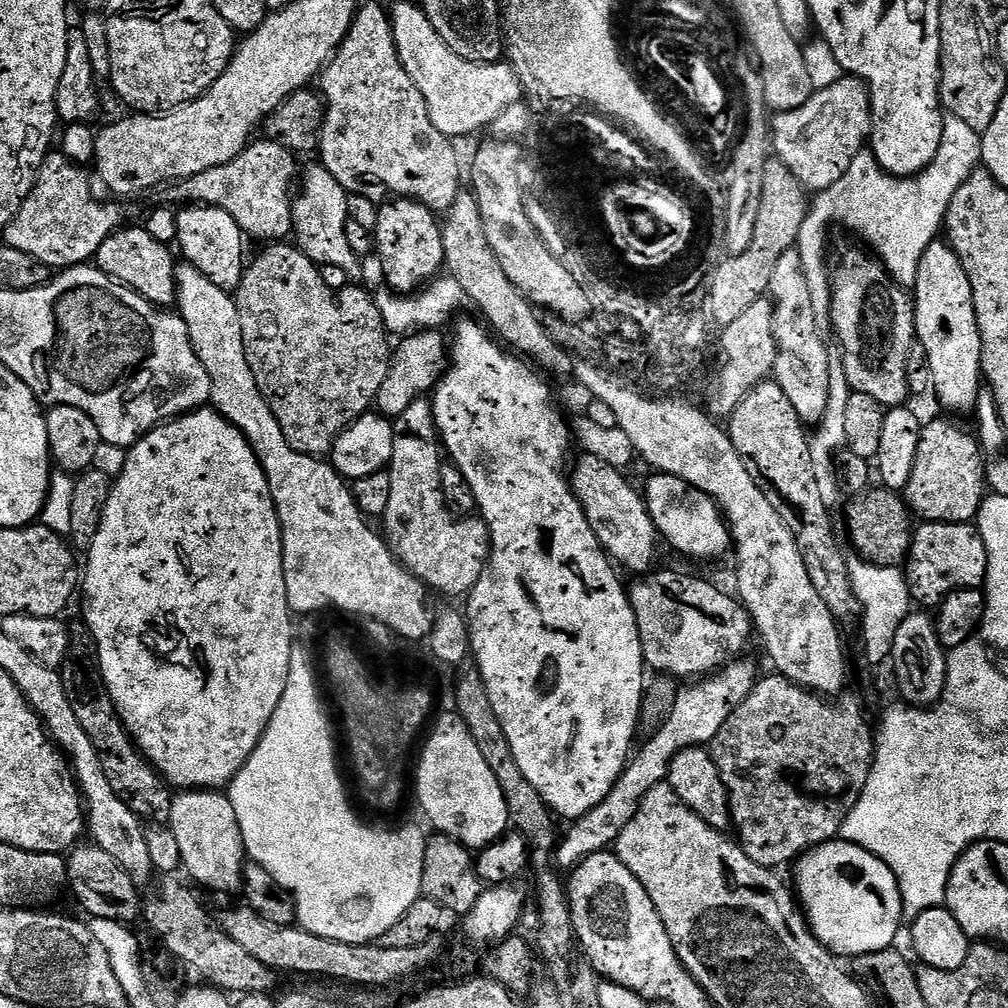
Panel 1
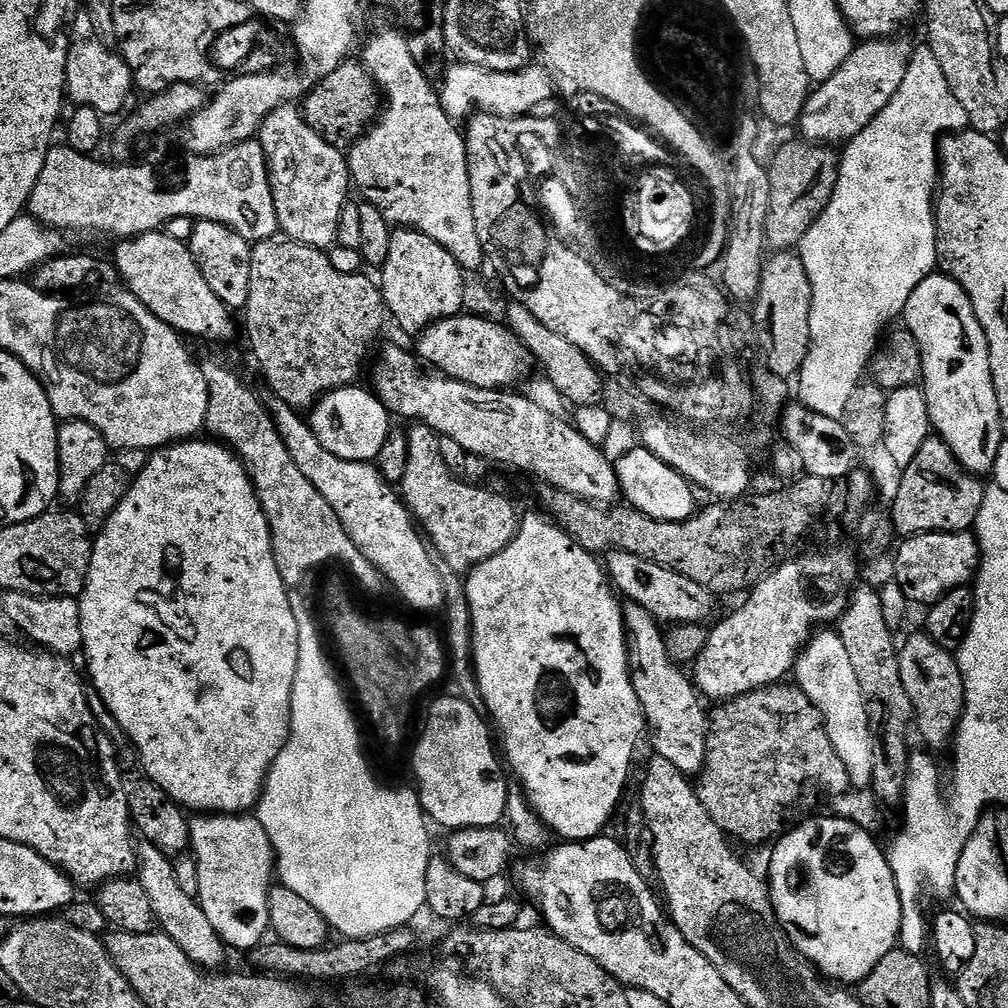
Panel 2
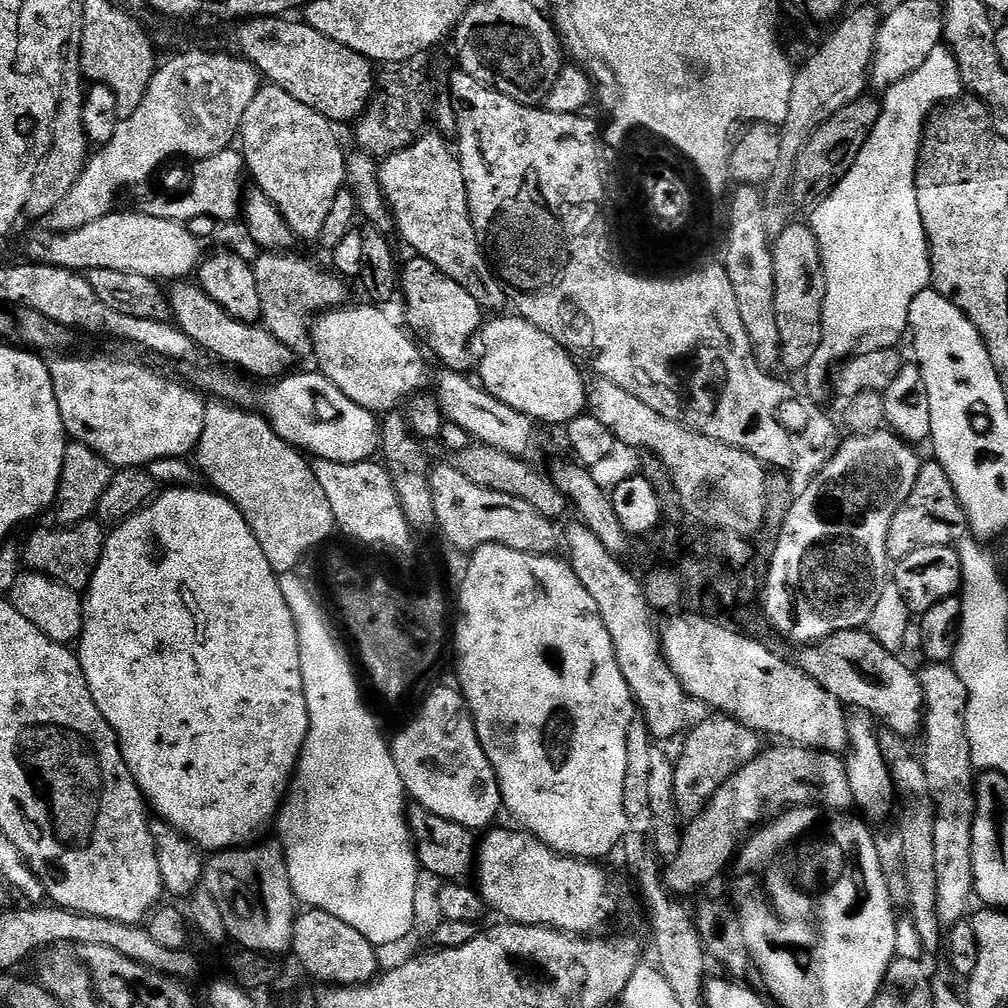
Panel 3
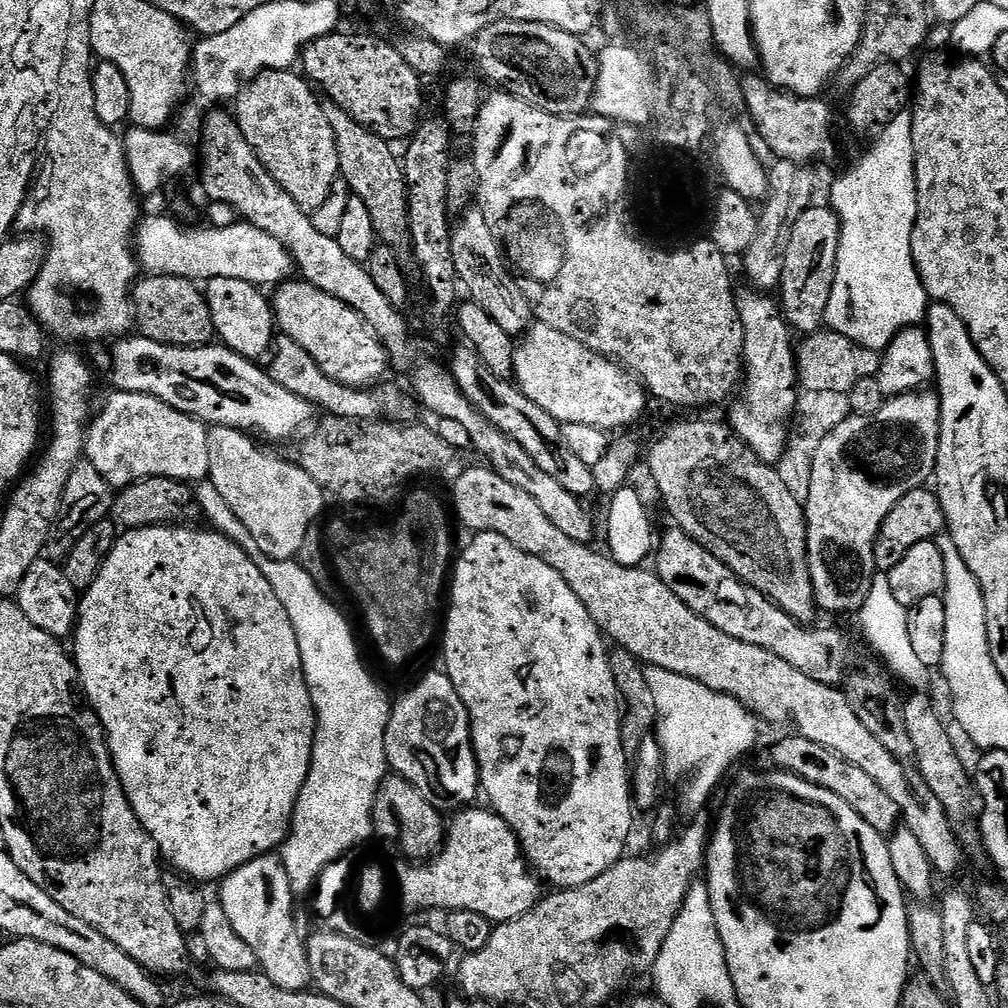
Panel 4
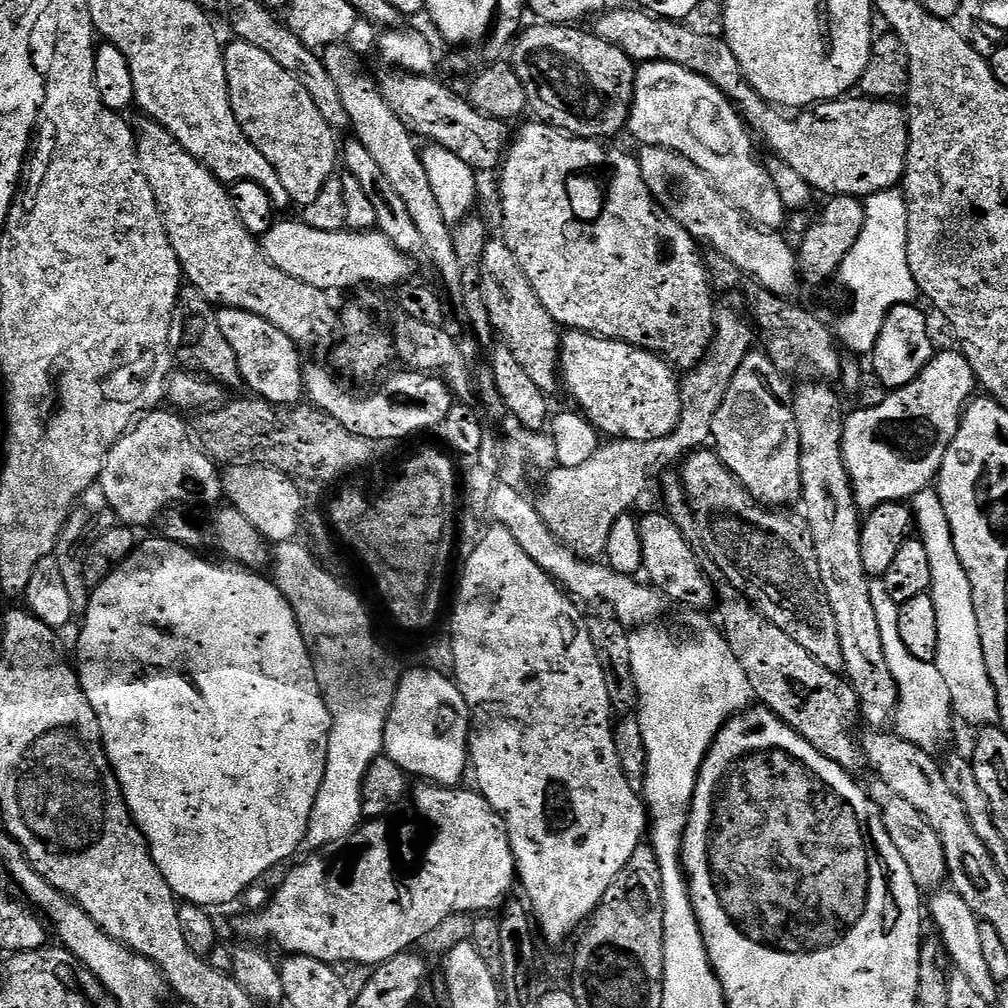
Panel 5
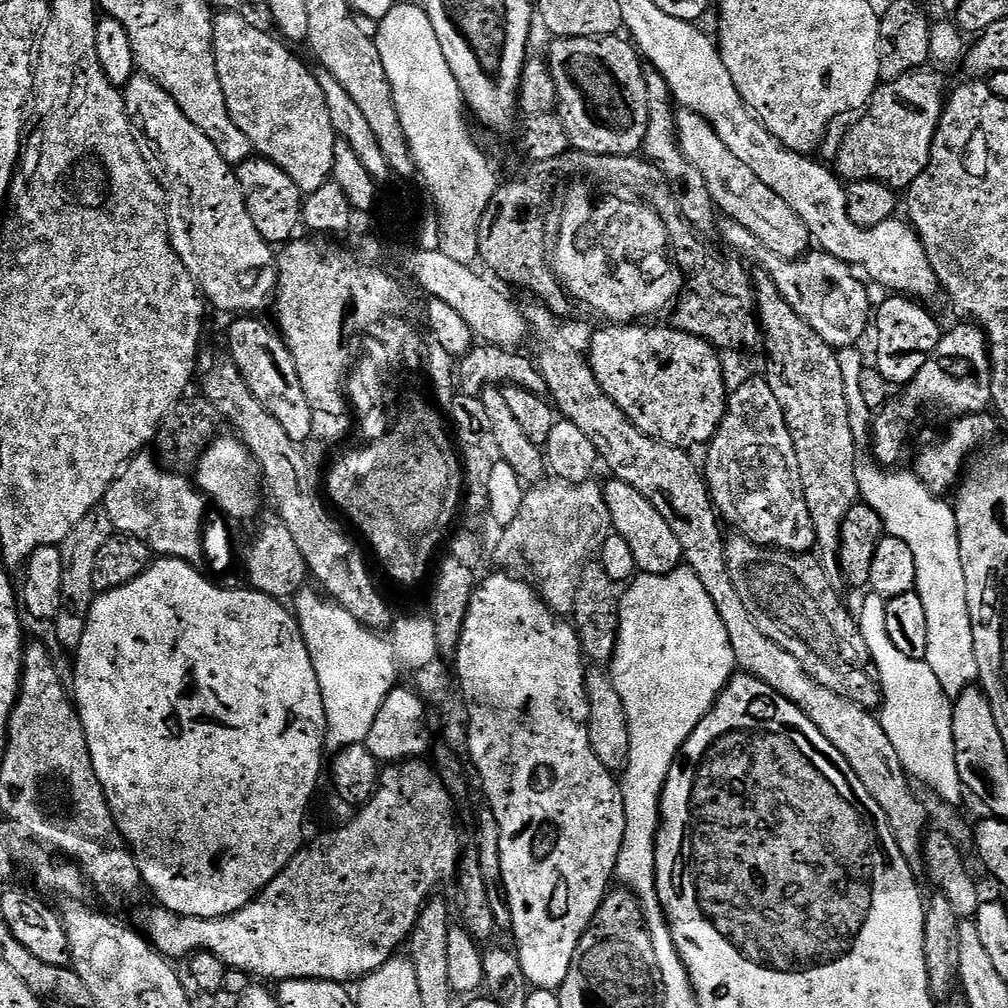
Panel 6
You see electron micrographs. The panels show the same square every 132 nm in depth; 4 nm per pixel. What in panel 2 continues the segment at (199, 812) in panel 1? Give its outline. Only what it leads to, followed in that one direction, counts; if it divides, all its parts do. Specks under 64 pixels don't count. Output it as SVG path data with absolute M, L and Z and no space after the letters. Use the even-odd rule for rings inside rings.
M200 814L195 819L190 823L190 852L198 872L198 902L229 949L251 950L270 932L268 895L274 887L276 867L276 853L272 850L270 838L259 819L252 814Z

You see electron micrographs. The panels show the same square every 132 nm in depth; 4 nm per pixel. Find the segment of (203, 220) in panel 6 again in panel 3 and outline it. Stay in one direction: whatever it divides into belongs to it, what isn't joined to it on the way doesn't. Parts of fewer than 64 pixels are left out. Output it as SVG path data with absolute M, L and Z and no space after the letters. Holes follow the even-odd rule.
M363 303L357 308L341 306L320 313L312 321L310 352L320 363L320 373L330 378L350 402L358 402L374 414L385 414L399 409L423 389L420 387L428 380L428 364L421 345L380 309L383 307Z

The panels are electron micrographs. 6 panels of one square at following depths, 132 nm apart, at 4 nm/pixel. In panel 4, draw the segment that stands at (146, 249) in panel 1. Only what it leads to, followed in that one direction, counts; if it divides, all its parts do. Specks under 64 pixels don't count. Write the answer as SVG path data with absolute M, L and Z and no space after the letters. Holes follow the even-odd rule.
M277 335L270 353L271 360L272 365L267 365L266 371L274 378L274 382L278 382L278 386L290 390L290 394L298 394L298 398L310 402L317 409L325 408L323 411L327 415L355 420L386 420L389 424L417 423L418 404L407 391L404 393L398 385L389 382L380 382L367 388L346 386L330 378L330 374L326 374L326 370L322 370L322 366L314 362L314 358L310 358L310 354L306 354L298 342L294 342L294 338Z

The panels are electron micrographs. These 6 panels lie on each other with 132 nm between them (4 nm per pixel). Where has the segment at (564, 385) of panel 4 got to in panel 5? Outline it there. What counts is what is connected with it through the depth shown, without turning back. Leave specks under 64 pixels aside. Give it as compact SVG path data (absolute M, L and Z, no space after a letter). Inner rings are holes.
M589 332L563 333L560 342L560 362L558 365L562 384L568 387L570 395L576 399L575 407L584 413L597 432L608 438L622 440L653 440L666 438L678 426L682 402L680 401L681 381L677 369L655 352L636 348L621 340L605 340Z

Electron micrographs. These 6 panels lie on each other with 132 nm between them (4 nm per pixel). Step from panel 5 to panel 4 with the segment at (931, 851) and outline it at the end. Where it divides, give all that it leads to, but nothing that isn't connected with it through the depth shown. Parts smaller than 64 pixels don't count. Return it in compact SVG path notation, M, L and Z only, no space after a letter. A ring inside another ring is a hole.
M791 734L785 740L780 740L772 748L772 760L777 769L793 772L796 776L801 776L806 782L814 782L814 786L822 786L822 790L830 790L850 806L850 810L858 810L874 830L882 834L891 834L896 831L901 823L900 807L898 802L891 800L886 795L886 790L866 774L866 770L846 762L838 754L826 750L826 746L818 746L818 742L810 742L810 738L799 734Z

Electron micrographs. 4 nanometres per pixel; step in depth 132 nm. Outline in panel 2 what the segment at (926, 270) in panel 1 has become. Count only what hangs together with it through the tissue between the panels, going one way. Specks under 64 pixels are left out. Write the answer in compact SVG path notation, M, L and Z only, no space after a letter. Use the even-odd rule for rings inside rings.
M928 276L920 283L918 290L910 294L910 302L906 302L902 324L910 334L914 334L922 350L922 387L935 435L946 442L946 446L950 448L954 458L958 458L960 467L965 472L984 474L980 472L990 471L1000 456L1006 430L998 414L998 398L994 394L994 382L990 374L986 334L974 314L974 306L970 306L966 290L962 290L962 286L958 286L958 282L954 282L949 276Z

